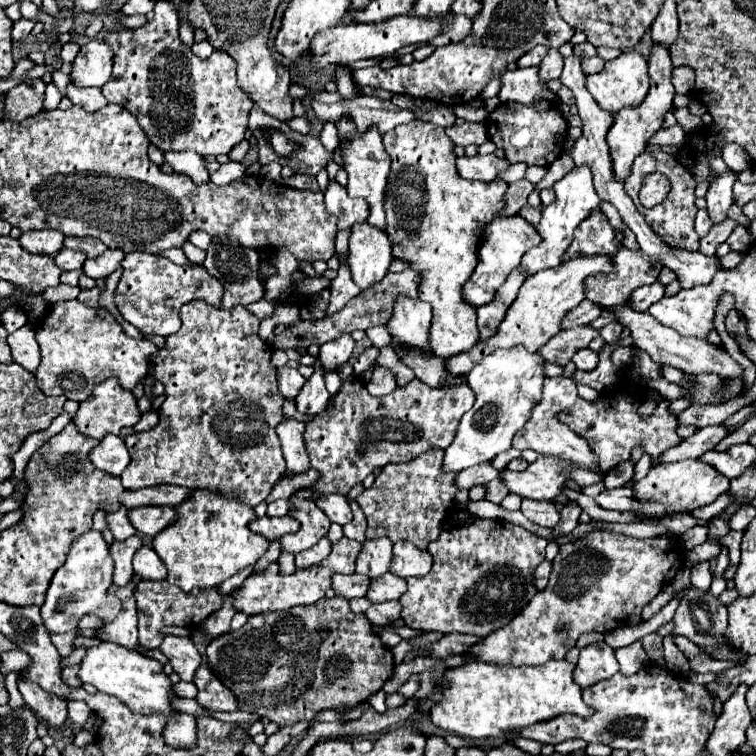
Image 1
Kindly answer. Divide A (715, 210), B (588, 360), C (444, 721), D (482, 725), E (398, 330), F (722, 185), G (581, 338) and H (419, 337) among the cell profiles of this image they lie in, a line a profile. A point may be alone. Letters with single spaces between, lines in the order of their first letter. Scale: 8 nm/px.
A F
B
C D
E H
G

